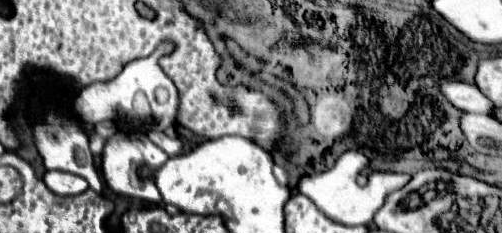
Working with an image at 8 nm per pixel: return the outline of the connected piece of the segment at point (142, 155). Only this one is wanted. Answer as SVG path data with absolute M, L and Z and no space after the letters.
M115 133L113 137L109 137L105 141L103 153L101 153L101 173L105 179L105 185L117 193L117 195L125 195L125 197L137 197L141 201L151 201L151 203L161 203L161 195L159 189L155 187L155 181L151 177L141 177L139 171L143 167L155 171L159 169L165 161L167 161L167 153L163 149L159 149L153 141L149 141L147 135L125 135L125 133Z

